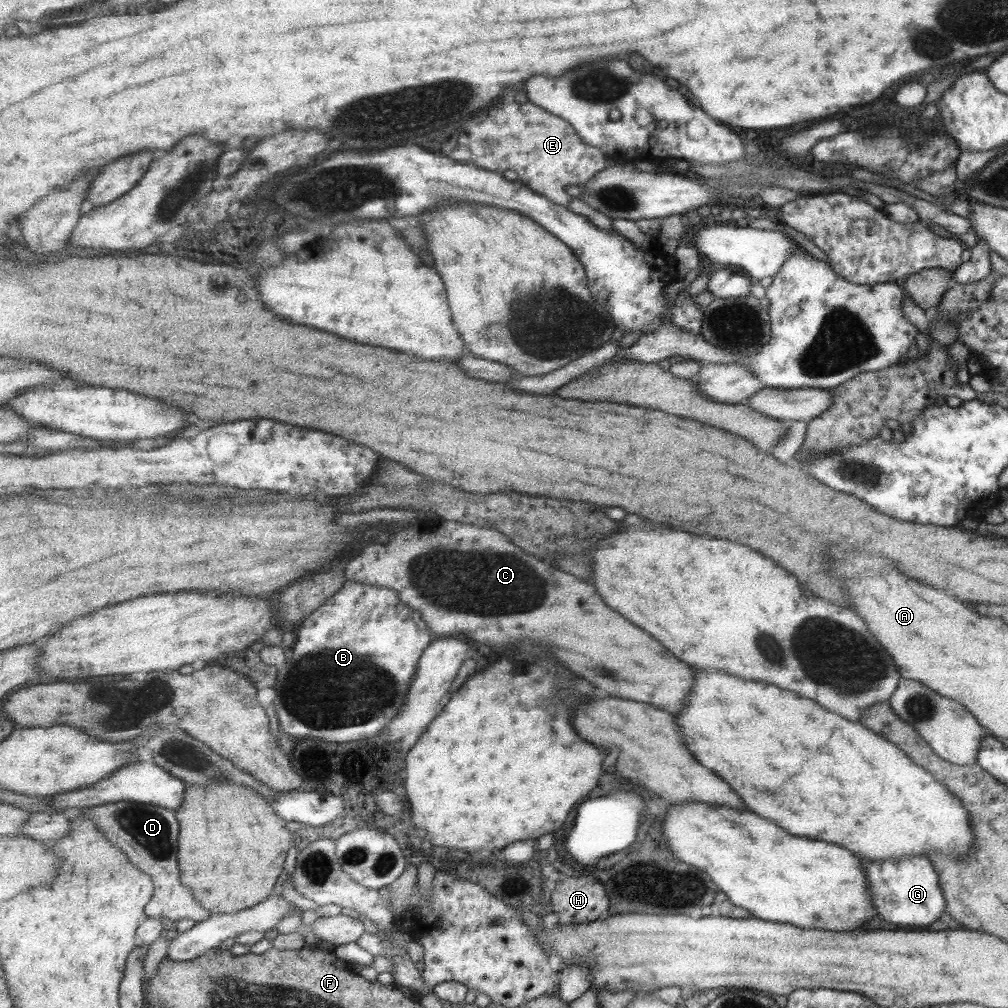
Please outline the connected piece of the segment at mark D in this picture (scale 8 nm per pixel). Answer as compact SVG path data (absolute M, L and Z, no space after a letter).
M135 801L107 803L101 806L66 811L70 815L85 815L93 819L100 829L155 883L154 896L146 906L147 917L170 920L177 924L184 918L197 922L207 920L212 914L197 900L192 888L182 882L179 854L179 830L176 813L168 808Z

